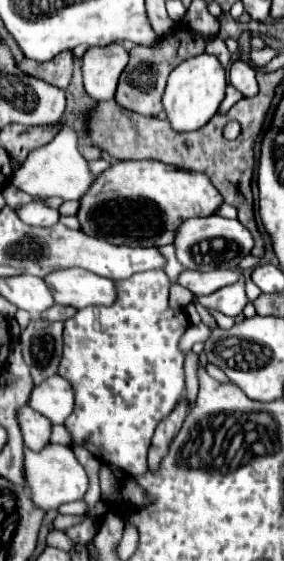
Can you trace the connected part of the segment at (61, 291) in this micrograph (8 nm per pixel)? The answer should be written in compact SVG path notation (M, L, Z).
M78 267L54 271L46 277L46 283L52 287L56 303L70 305L74 309L84 309L92 305L108 307L118 297L114 281Z

